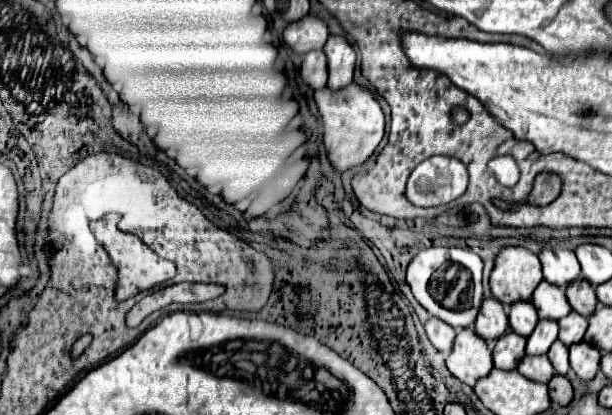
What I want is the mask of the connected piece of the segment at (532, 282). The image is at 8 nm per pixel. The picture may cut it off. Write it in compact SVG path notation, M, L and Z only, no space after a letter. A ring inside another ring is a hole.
M503 248L491 274L491 294L501 304L531 300L535 286L543 280L539 258L527 248Z

